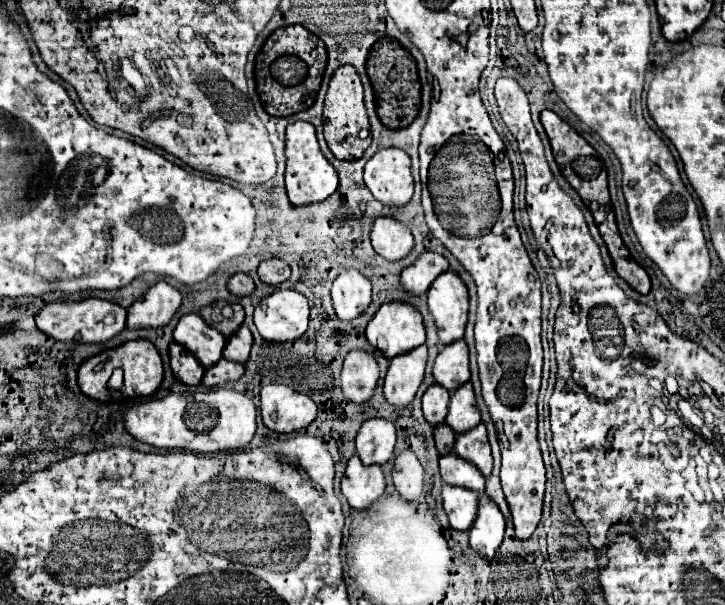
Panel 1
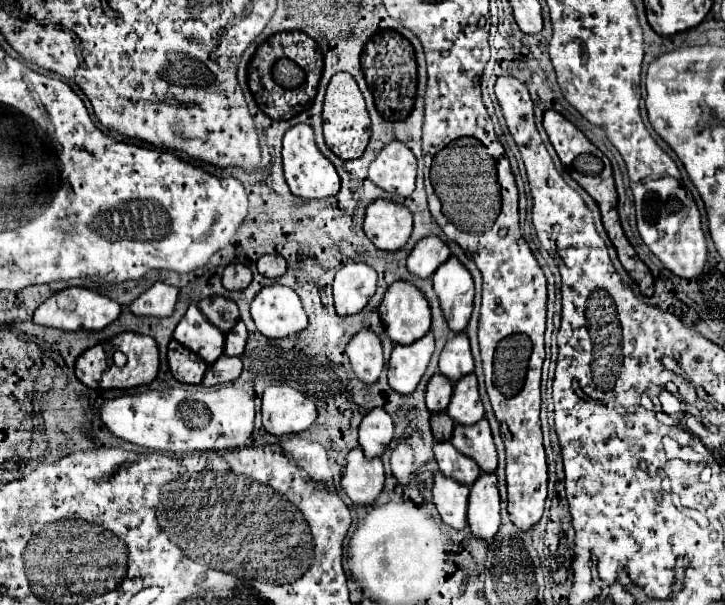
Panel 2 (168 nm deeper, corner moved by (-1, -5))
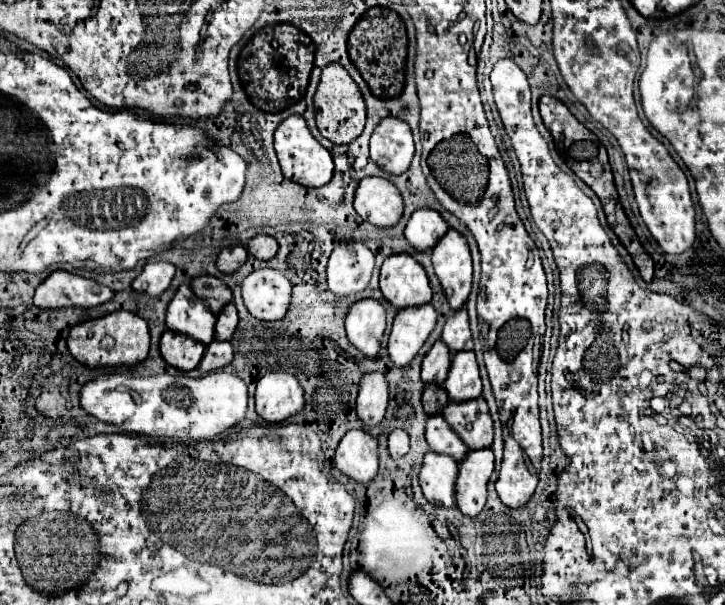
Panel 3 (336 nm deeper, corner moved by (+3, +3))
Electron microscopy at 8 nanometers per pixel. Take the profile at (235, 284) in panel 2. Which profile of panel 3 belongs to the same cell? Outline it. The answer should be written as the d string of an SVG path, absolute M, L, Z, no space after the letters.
M237 243L237 245L227 247L227 249L223 249L219 253L219 257L217 257L217 269L223 271L223 273L233 273L245 261L247 261L247 249L241 243Z

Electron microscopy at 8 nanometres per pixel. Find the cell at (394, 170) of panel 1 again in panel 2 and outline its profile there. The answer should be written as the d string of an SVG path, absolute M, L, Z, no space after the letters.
M393 141L369 165L369 179L387 193L409 197L415 191L415 171L415 155L403 143Z

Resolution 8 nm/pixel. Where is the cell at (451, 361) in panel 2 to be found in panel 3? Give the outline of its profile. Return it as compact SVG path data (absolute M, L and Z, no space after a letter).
M459 309L455 311L445 327L443 327L443 335L441 339L445 341L445 345L451 349L451 353L457 353L457 351L465 351L465 349L471 349L471 329L469 329L469 317L467 317L467 309Z

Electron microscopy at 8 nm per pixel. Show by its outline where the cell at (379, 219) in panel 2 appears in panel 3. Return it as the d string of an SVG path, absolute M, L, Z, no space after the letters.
M365 177L355 191L355 211L377 227L391 227L401 219L401 193L383 177Z

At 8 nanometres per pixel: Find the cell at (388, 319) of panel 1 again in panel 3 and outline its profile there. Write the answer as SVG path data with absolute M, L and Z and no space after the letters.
M395 253L383 261L381 291L397 309L405 309L405 305L425 305L425 301L431 301L427 273L423 265L407 253Z

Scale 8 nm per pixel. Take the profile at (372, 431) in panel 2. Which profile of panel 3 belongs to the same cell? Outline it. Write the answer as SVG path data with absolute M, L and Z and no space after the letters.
M367 373L359 383L357 415L365 425L377 425L383 421L389 399L389 383L383 373Z

